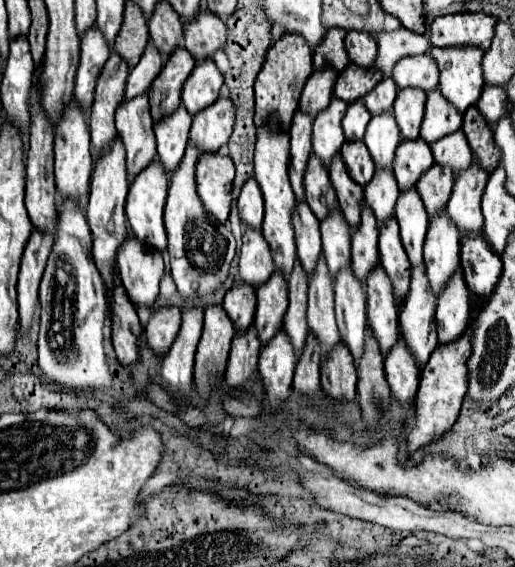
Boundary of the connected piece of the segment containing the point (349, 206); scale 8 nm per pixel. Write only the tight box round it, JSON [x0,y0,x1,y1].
[328,153,364,229]

